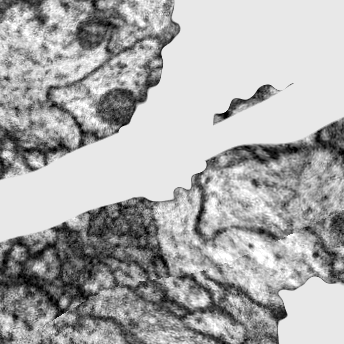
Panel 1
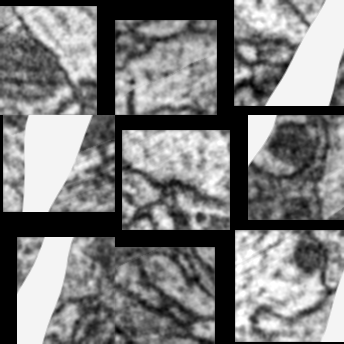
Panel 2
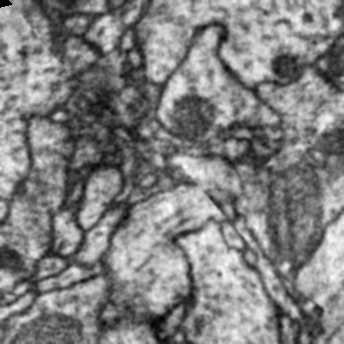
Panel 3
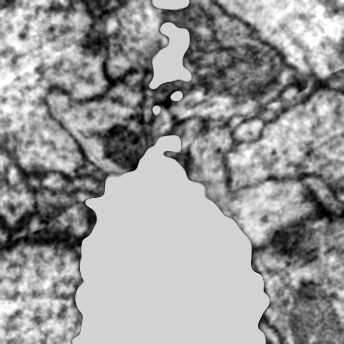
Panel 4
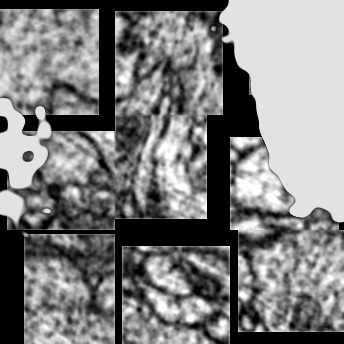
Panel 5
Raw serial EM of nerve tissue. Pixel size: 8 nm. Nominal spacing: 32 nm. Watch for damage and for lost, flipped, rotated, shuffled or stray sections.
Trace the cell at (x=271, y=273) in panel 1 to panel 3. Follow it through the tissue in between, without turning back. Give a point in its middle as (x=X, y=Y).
(x=150, y=278)

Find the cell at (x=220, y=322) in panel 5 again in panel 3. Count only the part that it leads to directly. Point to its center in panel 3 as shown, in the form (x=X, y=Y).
(x=48, y=266)

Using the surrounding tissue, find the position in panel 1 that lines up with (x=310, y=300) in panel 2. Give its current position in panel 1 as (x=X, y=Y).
(x=91, y=66)

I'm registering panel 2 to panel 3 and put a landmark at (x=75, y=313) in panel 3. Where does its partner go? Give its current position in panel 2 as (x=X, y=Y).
(x=203, y=217)

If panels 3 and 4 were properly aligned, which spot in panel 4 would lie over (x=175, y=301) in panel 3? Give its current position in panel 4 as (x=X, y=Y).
(x=311, y=196)

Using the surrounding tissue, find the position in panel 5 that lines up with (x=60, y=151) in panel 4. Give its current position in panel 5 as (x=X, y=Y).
(x=81, y=165)

